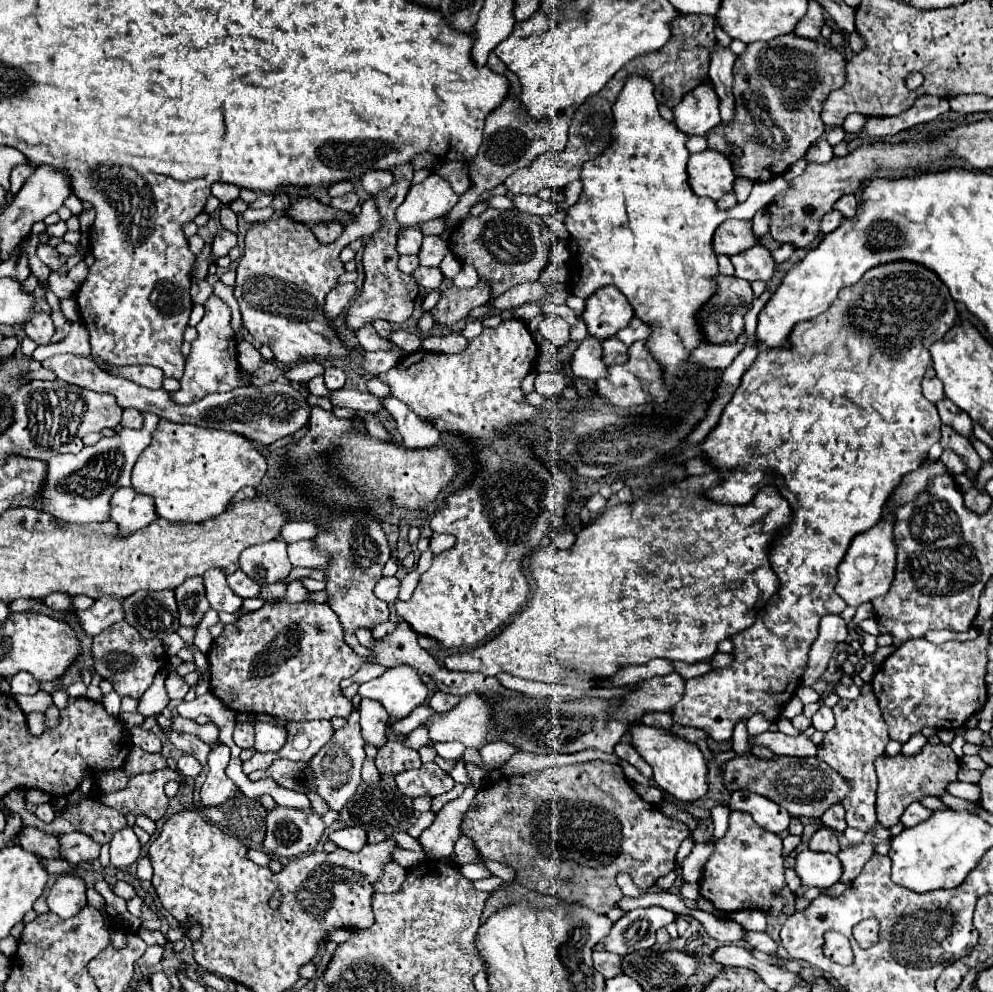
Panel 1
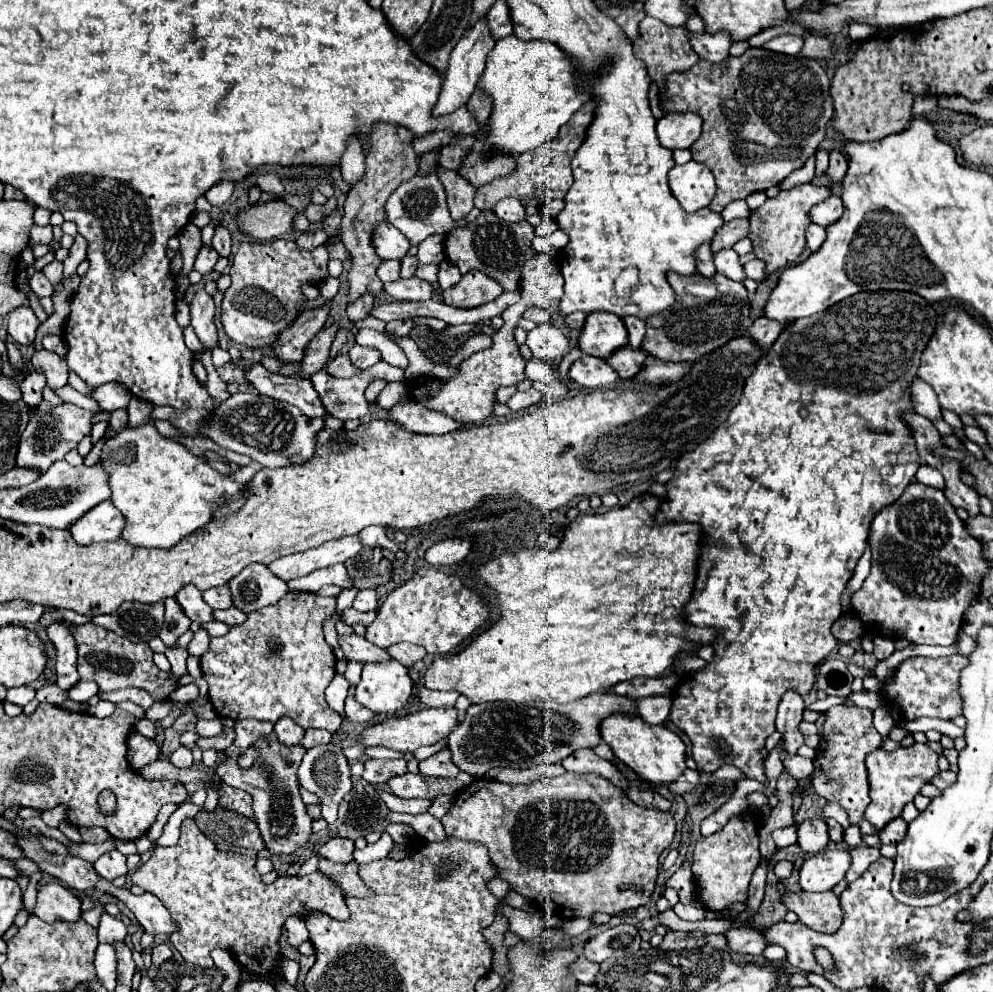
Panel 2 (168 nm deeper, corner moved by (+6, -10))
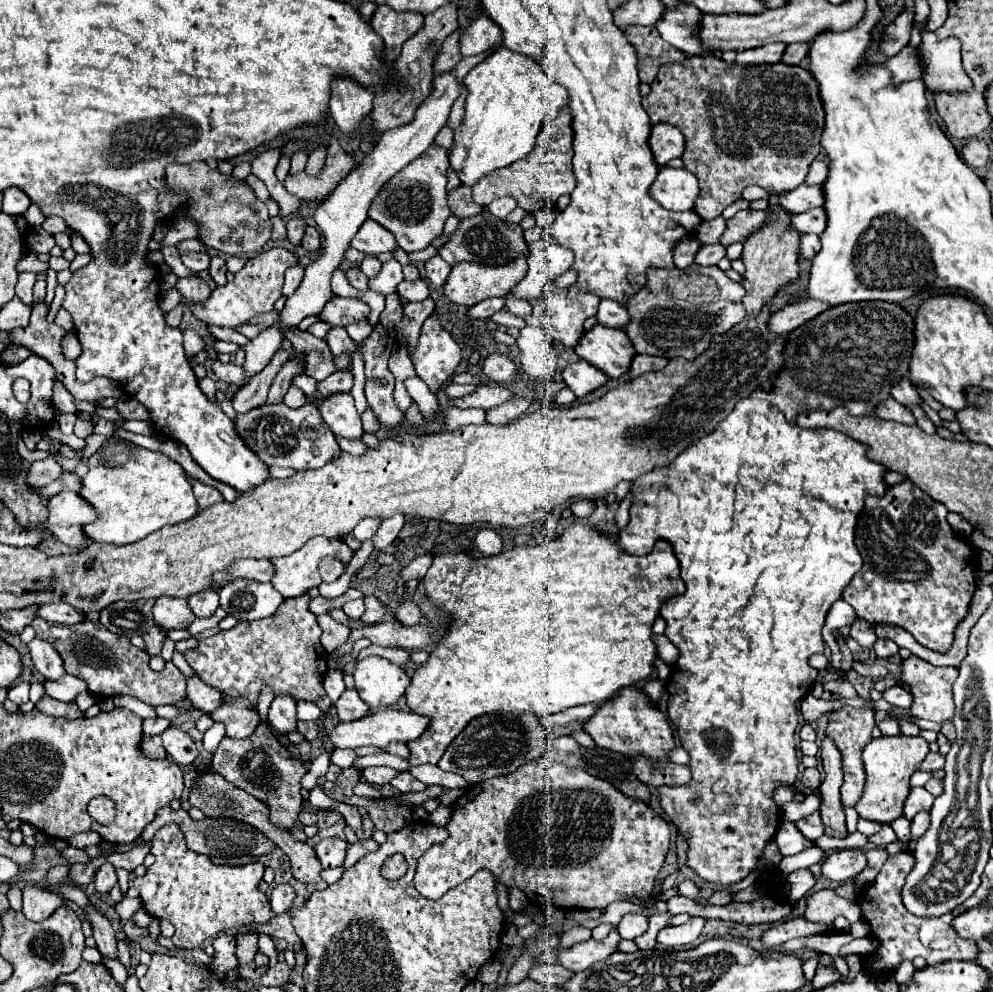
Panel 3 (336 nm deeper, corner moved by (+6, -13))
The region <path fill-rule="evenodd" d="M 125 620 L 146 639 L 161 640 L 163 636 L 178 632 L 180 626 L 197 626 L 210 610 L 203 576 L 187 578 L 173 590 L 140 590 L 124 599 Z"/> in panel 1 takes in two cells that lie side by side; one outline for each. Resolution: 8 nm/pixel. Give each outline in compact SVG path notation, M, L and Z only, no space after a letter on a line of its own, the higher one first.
M203 576L187 578L175 589L175 598L182 626L197 626L211 608Z
M140 590L124 599L125 620L146 639L161 640L181 626L173 590Z

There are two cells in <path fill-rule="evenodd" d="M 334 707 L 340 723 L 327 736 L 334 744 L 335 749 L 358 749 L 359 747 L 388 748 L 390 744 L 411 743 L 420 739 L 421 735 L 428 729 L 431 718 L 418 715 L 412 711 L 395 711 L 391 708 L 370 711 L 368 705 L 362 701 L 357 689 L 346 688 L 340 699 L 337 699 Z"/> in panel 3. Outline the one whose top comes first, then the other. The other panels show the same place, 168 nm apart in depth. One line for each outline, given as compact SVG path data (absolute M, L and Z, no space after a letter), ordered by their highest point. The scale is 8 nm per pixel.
M346 688L334 707L340 722L356 721L370 713L368 705L362 701L356 688Z
M382 708L382 710L370 711L356 721L340 722L327 736L334 744L335 749L358 749L359 747L388 748L390 744L411 743L420 739L421 735L428 729L431 718L425 715L418 715L412 711L395 711L391 708Z

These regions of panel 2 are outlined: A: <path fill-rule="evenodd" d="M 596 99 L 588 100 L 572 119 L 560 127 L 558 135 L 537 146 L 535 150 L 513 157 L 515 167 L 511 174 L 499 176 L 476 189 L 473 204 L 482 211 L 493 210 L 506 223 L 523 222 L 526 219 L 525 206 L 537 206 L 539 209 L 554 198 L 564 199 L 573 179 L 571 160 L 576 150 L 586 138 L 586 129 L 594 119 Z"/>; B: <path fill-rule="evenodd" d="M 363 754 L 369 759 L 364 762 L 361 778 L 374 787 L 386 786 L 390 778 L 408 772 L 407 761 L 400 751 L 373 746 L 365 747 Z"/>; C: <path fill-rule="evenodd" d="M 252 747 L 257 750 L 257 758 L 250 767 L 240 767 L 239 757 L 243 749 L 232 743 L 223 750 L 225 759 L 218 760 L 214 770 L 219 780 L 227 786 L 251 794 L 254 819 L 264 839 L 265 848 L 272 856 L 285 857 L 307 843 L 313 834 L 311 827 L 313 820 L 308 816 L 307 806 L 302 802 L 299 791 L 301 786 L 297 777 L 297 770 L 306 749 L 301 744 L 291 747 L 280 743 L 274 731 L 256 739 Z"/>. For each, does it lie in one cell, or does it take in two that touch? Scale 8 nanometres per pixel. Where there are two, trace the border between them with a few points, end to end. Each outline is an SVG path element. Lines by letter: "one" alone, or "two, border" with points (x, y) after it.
A: two, border (524, 207), (515, 197), (505, 196), (491, 209)
B: two, border (402, 757), (385, 758), (369, 759)
C: one

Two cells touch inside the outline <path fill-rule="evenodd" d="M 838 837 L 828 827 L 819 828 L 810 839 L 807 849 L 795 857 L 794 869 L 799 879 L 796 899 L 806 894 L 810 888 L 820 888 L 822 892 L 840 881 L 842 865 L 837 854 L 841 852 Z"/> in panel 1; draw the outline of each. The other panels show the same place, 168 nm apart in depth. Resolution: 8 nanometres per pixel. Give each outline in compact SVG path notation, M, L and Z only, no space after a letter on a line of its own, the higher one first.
M828 827L819 828L810 839L808 849L812 852L827 853L837 855L841 852L838 845L838 837L834 831Z
M804 849L795 857L794 869L799 879L799 889L796 889L796 899L806 894L810 888L820 888L822 892L840 881L842 865L837 855L812 852Z

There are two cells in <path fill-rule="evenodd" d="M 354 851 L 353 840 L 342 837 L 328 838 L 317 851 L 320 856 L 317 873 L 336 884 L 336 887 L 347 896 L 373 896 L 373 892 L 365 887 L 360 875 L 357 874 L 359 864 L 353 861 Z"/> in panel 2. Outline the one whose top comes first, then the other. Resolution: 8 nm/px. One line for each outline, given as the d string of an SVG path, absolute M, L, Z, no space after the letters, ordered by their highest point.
M333 837L320 846L317 854L332 861L332 863L346 864L353 861L355 851L354 841L348 838Z
M320 857L317 873L325 876L327 881L336 884L336 887L340 888L347 896L373 896L373 892L365 887L360 875L357 874L357 866L359 864L356 864L354 861L346 864L332 863L332 861Z

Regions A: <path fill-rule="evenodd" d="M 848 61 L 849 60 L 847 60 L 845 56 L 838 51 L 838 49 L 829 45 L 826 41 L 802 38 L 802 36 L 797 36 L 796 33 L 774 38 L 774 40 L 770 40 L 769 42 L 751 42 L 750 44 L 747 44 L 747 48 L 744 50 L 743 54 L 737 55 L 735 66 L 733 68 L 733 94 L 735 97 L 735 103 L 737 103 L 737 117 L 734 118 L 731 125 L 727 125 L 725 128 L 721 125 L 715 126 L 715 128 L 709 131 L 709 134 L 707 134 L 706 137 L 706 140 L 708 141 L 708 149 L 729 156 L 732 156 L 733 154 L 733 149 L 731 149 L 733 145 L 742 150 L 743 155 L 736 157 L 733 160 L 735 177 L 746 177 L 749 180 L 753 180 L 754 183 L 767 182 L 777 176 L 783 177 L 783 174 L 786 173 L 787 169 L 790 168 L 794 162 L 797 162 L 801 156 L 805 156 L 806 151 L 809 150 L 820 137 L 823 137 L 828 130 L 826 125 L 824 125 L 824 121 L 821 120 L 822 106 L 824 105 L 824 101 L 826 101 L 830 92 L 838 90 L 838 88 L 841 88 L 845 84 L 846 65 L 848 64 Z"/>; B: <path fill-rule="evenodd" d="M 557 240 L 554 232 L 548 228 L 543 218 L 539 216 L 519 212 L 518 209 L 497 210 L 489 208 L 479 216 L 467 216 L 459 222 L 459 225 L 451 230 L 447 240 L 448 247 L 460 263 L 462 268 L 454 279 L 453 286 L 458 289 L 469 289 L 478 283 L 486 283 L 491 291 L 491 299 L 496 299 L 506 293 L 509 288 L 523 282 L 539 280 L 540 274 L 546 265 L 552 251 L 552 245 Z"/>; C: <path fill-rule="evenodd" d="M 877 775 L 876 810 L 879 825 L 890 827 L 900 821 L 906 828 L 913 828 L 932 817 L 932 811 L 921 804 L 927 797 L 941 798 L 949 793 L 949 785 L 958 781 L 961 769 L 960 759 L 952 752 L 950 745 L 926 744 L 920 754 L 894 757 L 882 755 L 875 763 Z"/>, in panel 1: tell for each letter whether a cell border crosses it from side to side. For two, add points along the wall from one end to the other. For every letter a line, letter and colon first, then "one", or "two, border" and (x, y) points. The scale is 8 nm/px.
A: one
B: two, border (462, 265), (471, 265), (481, 282)
C: two, border (920, 802), (914, 801), (909, 804), (901, 815), (901, 820)

